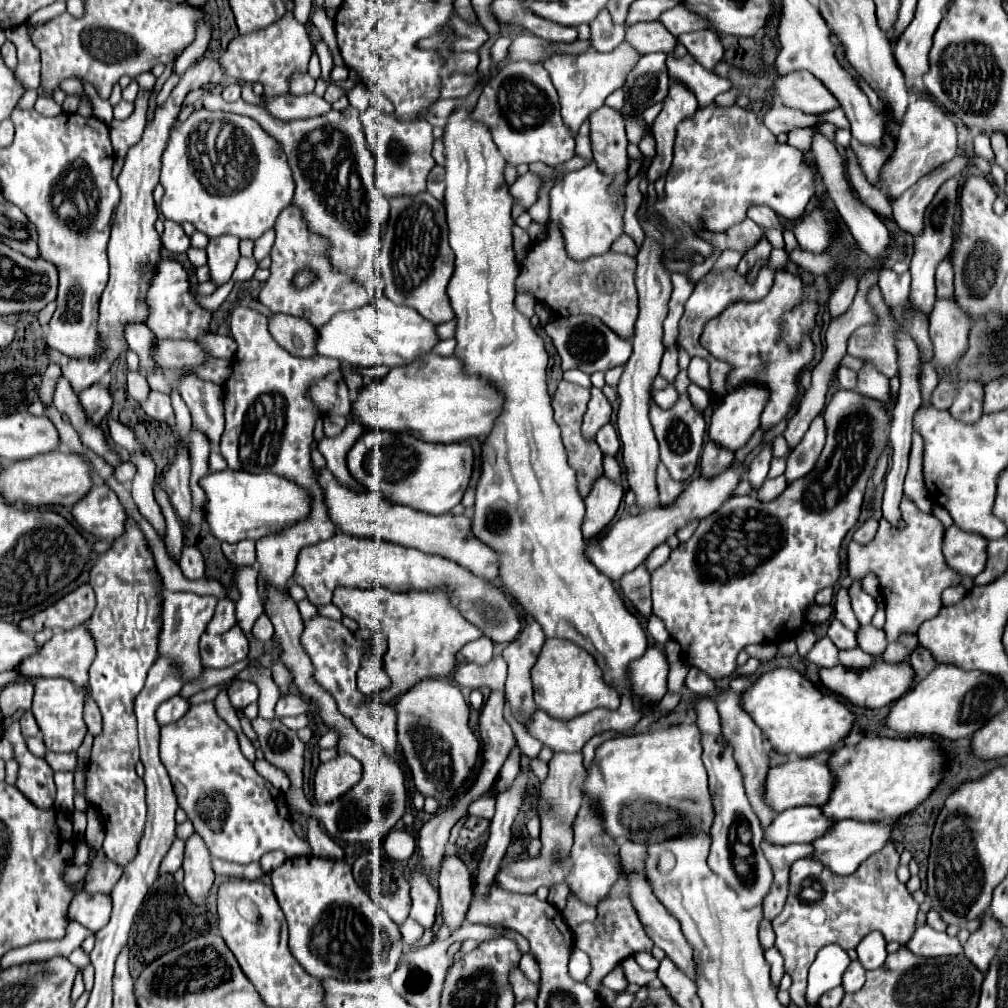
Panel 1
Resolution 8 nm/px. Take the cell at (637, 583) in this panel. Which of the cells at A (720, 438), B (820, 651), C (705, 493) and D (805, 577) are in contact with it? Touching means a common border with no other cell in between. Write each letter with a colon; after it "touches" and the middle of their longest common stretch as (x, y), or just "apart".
A: apart
B: apart
C: touches (631, 570)
D: touches (650, 593)

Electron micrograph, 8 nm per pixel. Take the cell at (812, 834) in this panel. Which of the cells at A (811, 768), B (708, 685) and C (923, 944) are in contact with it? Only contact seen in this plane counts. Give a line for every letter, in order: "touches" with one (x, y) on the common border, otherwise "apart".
A: touches (800, 806)
B: apart
C: apart

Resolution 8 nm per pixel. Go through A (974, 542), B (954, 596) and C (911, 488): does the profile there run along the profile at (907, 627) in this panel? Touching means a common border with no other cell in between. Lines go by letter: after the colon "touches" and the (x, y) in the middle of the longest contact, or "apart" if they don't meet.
A: touches (945, 558)
B: touches (944, 589)
C: touches (916, 505)

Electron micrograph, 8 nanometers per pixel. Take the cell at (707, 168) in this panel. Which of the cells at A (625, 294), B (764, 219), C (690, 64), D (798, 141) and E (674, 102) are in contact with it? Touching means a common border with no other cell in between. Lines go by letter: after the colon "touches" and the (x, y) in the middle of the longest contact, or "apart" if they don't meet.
A: apart
B: touches (765, 206)
C: touches (706, 106)
D: touches (795, 147)
E: touches (674, 141)

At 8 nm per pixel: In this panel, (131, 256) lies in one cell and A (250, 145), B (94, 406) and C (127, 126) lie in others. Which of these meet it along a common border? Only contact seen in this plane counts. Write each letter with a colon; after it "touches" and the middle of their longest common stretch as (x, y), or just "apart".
A: touches (163, 152)
B: touches (91, 385)
C: touches (138, 141)

